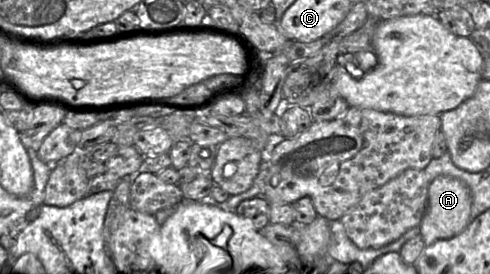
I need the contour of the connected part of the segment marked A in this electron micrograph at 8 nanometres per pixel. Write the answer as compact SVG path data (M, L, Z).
M443 175L433 179L428 185L427 206L419 224L419 236L425 245L461 233L471 222L471 204L470 191L459 179Z

